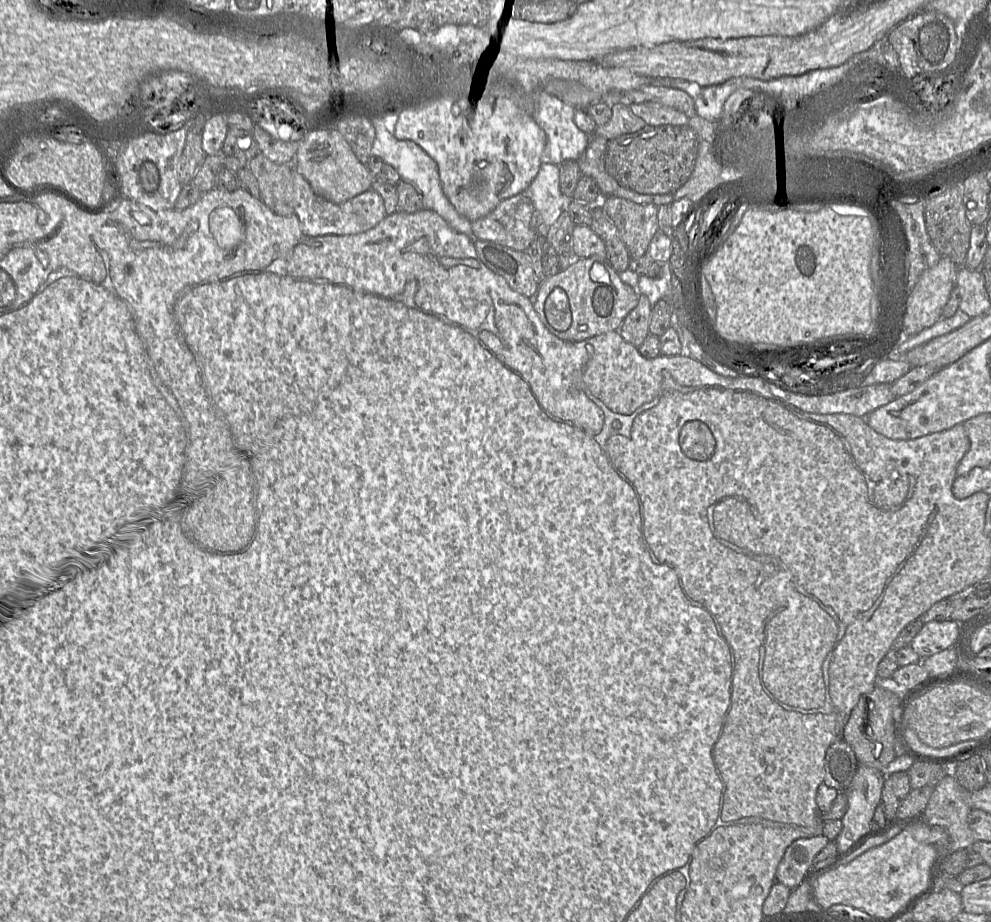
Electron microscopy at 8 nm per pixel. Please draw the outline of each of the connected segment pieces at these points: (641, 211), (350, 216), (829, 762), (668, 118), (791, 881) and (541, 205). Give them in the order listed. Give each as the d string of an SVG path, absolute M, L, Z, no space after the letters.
M604 196L597 205L617 227L631 260L647 253L658 231L658 206L638 204L616 196Z
M293 168L293 207L300 229L309 236L356 234L378 224L387 214L382 197L369 189L344 203L333 203L314 192L308 181Z
M840 740L829 747L825 755L823 783L839 793L844 793L850 786L859 763L852 748Z
M633 103L629 107L648 126L683 126L688 125L690 121L684 113L659 103Z
M823 835L795 840L786 849L777 871L776 882L796 889L812 870L816 855L829 843Z
M541 163L540 169L524 193L532 202L534 210L538 212L549 228L567 210L567 203L571 199L566 198L560 191L560 166L553 163Z

